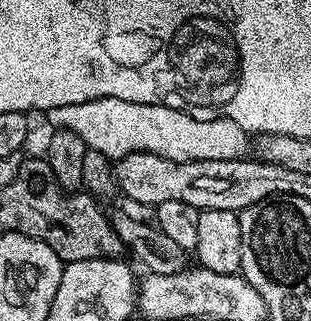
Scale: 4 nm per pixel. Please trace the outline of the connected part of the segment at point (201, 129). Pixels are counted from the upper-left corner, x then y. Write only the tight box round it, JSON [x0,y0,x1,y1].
[47,97,251,161]

